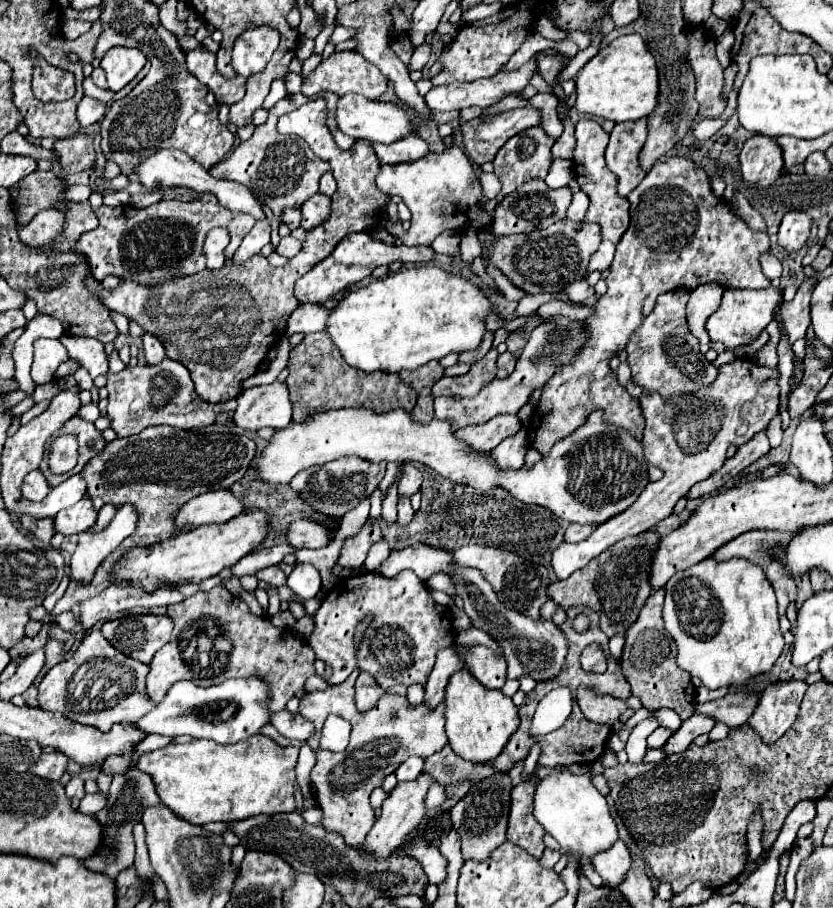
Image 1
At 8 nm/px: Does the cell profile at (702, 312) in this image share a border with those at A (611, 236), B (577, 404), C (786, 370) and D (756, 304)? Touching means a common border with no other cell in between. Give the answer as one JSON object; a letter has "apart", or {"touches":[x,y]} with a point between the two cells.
{"A":"apart","B":{"touches":[707,283]},"C":"apart","D":{"touches":[710,315]}}

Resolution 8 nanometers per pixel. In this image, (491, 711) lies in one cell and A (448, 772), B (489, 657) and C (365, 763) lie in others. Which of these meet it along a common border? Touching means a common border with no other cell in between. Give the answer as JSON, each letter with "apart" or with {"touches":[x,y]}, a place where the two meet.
{"A":{"touches":[463,757]},"B":{"touches":[478,680]},"C":{"touches":[444,723]}}

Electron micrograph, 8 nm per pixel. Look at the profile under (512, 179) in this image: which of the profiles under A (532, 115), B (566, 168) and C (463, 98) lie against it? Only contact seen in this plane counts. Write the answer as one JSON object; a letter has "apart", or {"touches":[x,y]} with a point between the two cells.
{"A":{"touches":[513,137]},"B":{"touches":[548,170]},"C":"apart"}

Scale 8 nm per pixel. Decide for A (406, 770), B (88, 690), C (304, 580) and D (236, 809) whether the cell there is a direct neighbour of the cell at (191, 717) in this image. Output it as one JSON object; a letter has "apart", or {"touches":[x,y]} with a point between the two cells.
{"A":"apart","B":{"touches":[144,715]},"C":"apart","D":{"touches":[227,743]}}

